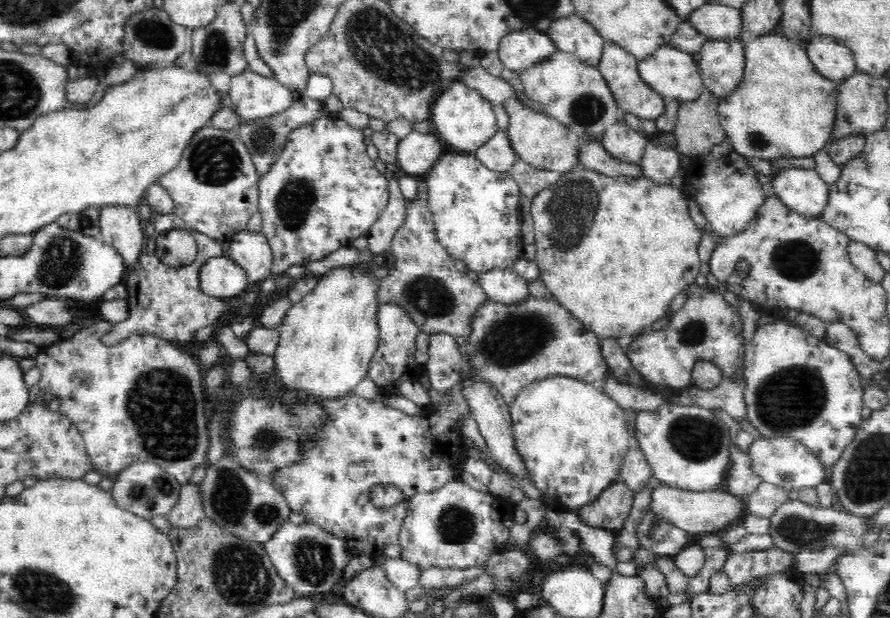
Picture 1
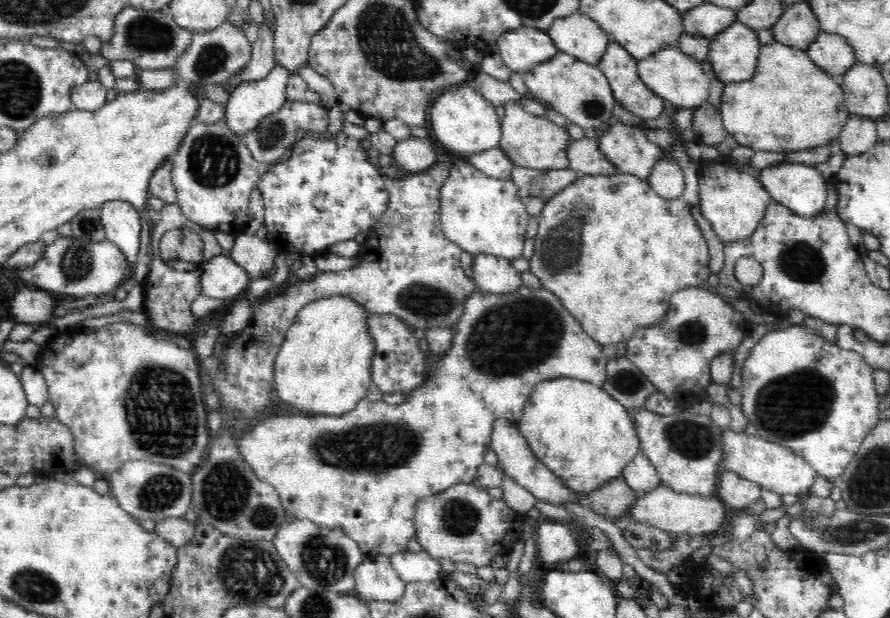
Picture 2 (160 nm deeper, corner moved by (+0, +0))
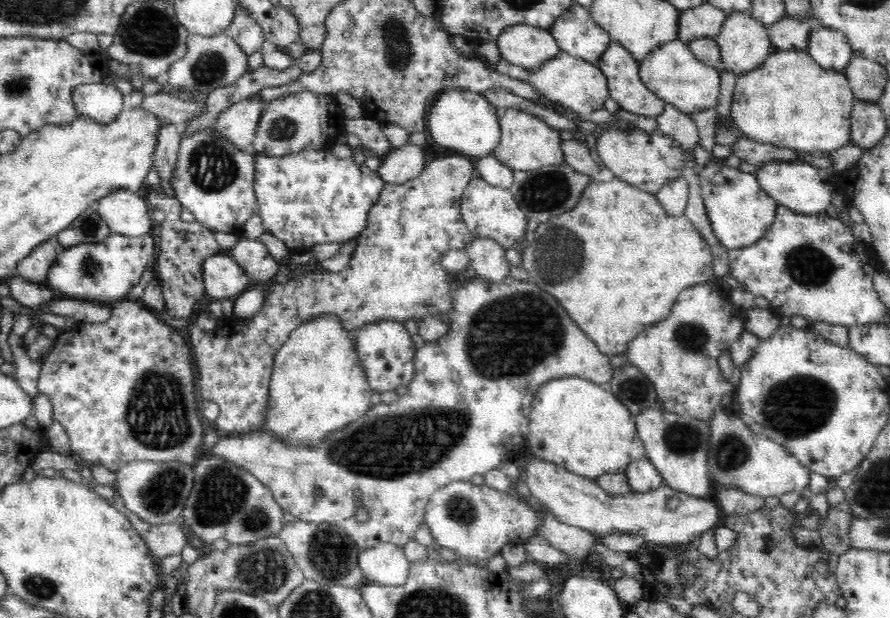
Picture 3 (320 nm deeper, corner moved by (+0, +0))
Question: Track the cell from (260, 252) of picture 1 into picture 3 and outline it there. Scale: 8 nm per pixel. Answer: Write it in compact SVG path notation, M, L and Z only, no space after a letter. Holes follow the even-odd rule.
M242 239L230 249L232 258L245 270L253 283L270 283L278 274L279 261L275 260L258 240Z

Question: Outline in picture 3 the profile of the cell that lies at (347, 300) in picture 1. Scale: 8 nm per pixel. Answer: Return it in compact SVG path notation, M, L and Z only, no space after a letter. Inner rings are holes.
M330 312L306 320L294 328L273 358L267 416L261 429L275 433L280 441L290 442L294 446L316 446L325 440L328 432L336 432L364 416L376 397L359 361L354 338L355 333L344 328L339 317Z

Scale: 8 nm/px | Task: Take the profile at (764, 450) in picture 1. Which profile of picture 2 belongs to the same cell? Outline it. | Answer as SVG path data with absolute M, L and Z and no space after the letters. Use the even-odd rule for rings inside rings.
M726 428L723 432L723 458L720 459L721 470L736 472L738 476L759 484L762 489L770 490L784 496L784 494L802 494L810 490L815 483L817 472L804 457L792 453L783 445L764 440L757 434L747 434L746 431L734 432Z

